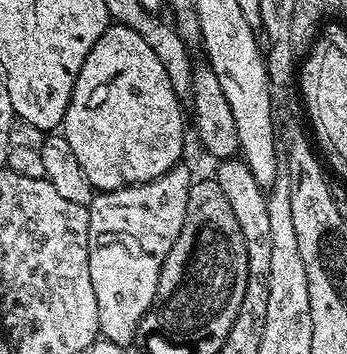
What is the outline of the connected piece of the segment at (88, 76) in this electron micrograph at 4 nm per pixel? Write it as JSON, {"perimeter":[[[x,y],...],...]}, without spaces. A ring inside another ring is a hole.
{"perimeter":[[[114,23],[101,35],[99,42],[95,42],[91,54],[87,54],[85,65],[79,70],[71,94],[71,102],[65,111],[63,135],[67,142],[71,142],[71,150],[75,150],[75,158],[79,158],[79,166],[83,166],[83,174],[87,174],[87,182],[91,182],[91,186],[97,192],[119,190],[132,184],[146,184],[163,174],[167,174],[172,168],[178,167],[180,160],[177,159],[180,158],[181,151],[185,148],[185,124],[187,128],[187,116],[186,113],[185,116],[181,113],[181,106],[183,106],[182,101],[178,99],[175,90],[172,89],[167,72],[164,70],[162,62],[159,62],[159,57],[155,54],[155,51],[147,46],[147,43],[135,30],[129,29],[123,24]]]}

